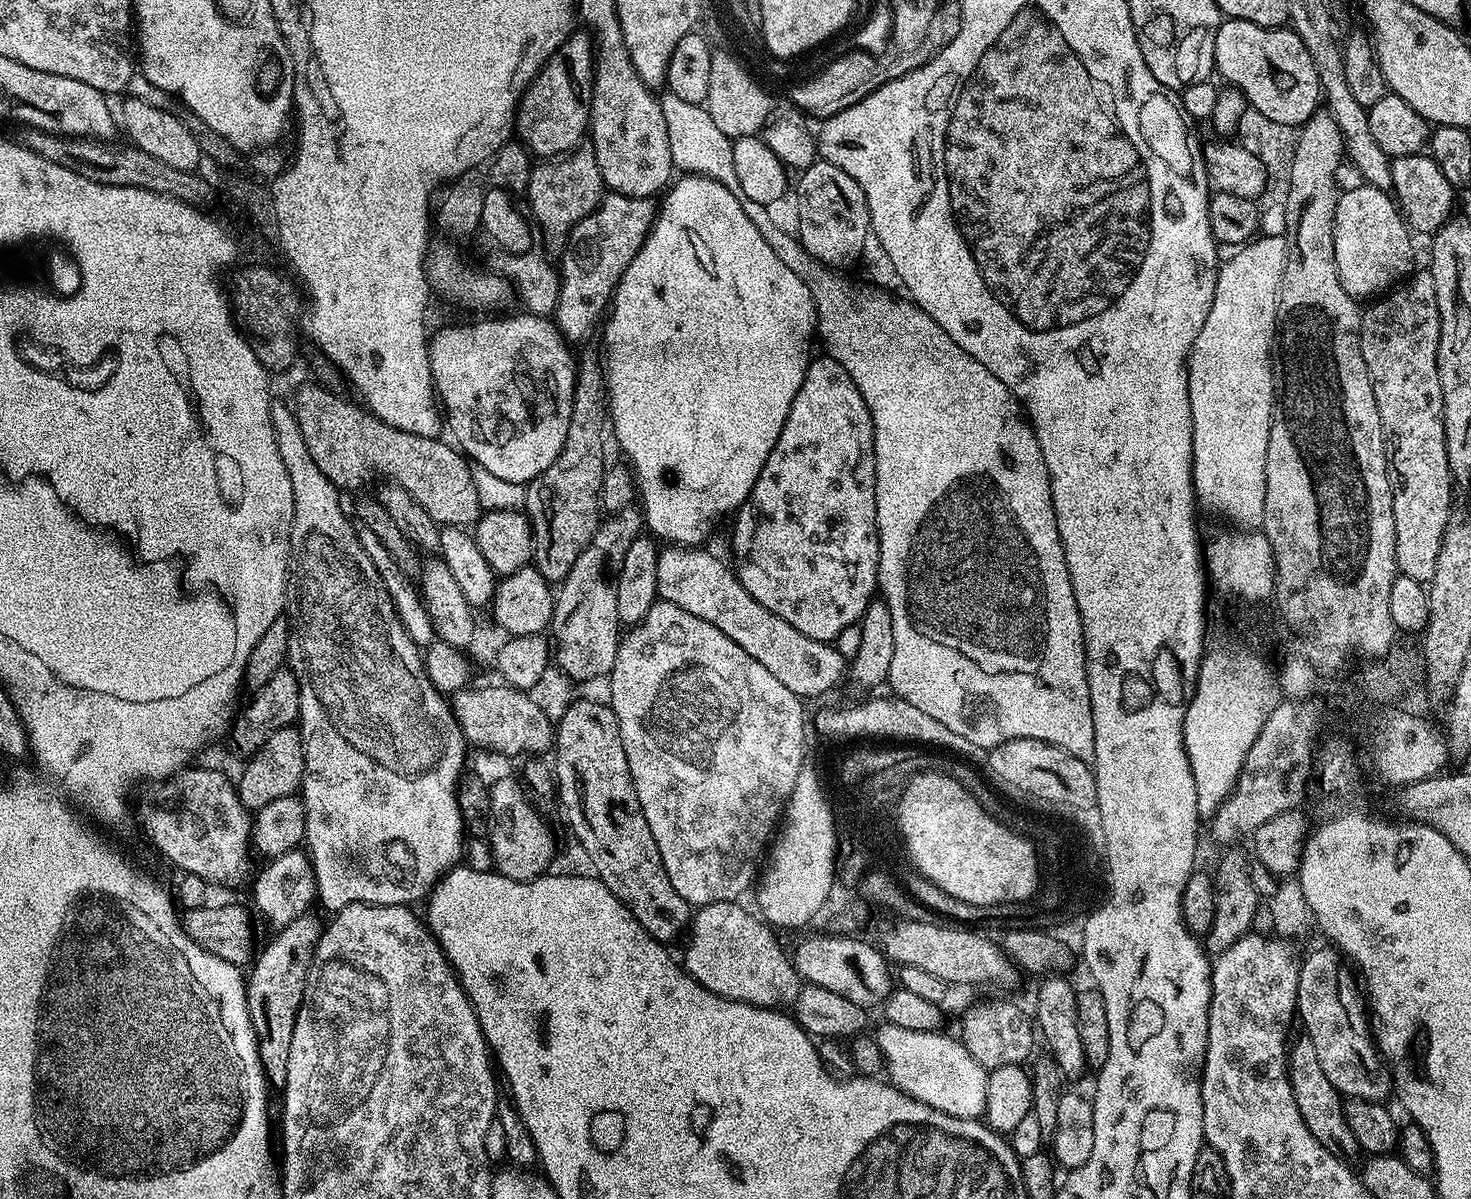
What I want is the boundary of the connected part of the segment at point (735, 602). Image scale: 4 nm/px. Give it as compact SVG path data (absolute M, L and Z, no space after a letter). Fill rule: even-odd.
M668 546L661 551L658 558L659 599L674 602L674 606L686 610L686 614L694 614L694 618L702 618L702 622L718 626L718 630L722 630L726 638L738 642L738 646L742 646L742 650L746 650L750 658L758 658L758 662L762 662L762 666L766 666L766 670L770 670L770 674L774 674L774 678L778 678L778 682L782 682L786 690L798 697L824 696L846 676L846 659L835 646L810 638L802 634L802 630L794 630L794 626L790 626L786 618L782 618L777 612L766 610L766 606L762 606L762 602L758 602L758 598L754 598L750 590L746 590L746 586L742 586L733 565L727 559L719 560L706 549L704 546Z

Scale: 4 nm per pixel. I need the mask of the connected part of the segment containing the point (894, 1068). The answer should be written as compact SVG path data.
M887 1022L881 1025L874 1035L884 1052L886 1076L891 1083L907 1096L926 1102L926 1106L934 1106L934 1110L967 1120L983 1117L989 1069L976 1061L964 1043L957 1037L955 1040L952 1036L944 1036L943 1031L906 1030Z

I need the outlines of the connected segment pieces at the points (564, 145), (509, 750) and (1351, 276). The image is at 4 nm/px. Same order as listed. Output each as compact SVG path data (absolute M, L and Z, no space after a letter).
M576 30L561 48L556 49L556 53L548 57L539 74L528 81L516 110L514 132L519 143L533 157L559 158L577 147L583 136L585 139L592 115L595 71L594 41L587 31Z
M503 682L497 683L497 688L475 688L469 686L463 692L455 693L450 703L452 711L456 714L456 720L460 723L460 729L464 731L464 738L469 745L480 748L489 748L492 752L501 752L504 756L520 756L523 752L528 754L544 754L554 744L554 720L543 711L539 702L527 691L513 688Z
M1365 184L1344 190L1335 208L1335 262L1343 289L1355 300L1368 300L1409 275L1414 258L1409 233L1409 225L1389 193Z

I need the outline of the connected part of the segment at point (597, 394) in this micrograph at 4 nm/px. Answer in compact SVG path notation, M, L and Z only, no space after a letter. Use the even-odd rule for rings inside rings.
M599 347L587 348L578 356L576 389L570 410L570 426L566 430L566 442L549 468L541 476L528 481L524 493L524 508L532 526L535 544L534 567L549 582L563 582L566 579L575 559L590 543L602 521L600 488L606 469L604 362Z

